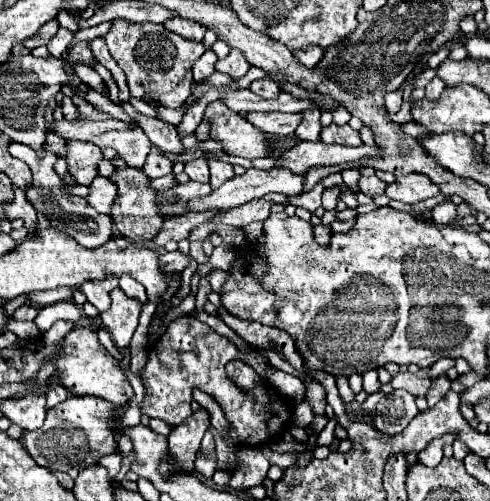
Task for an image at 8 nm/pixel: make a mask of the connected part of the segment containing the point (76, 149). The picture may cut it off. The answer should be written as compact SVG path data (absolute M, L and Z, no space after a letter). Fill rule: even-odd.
M67 142L67 172L77 184L91 184L97 174L97 162L103 158L95 144Z

